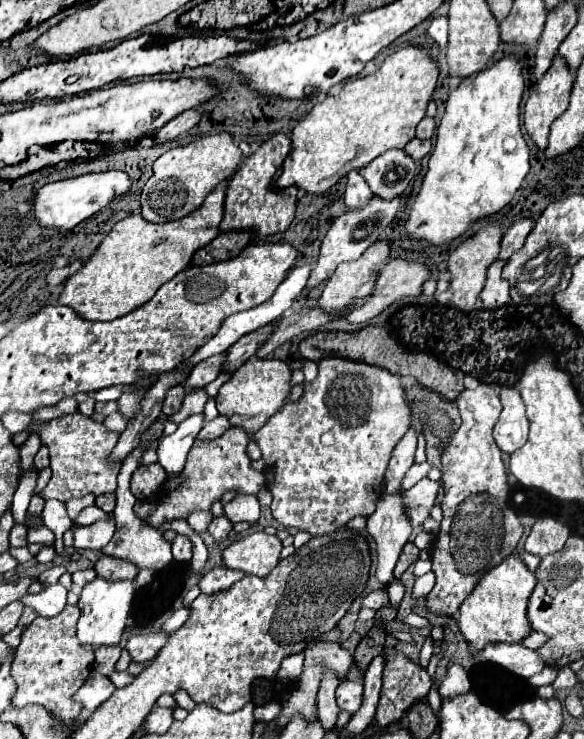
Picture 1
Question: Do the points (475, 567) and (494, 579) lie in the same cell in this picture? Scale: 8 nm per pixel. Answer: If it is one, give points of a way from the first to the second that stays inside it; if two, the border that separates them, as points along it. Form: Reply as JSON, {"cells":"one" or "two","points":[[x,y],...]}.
{"cells":"two","points":[[456,615],[463,602],[471,595],[475,586],[479,583],[479,580],[489,570],[503,562],[503,560],[514,555]]}

